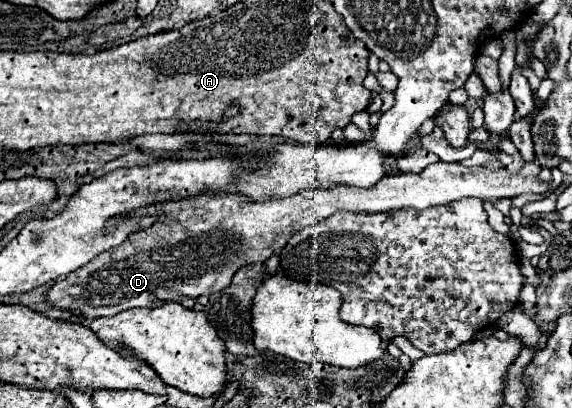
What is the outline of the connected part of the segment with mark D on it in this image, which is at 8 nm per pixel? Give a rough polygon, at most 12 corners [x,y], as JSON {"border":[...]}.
{"border":[[433,163],[371,189],[195,195],[47,291],[97,319],[217,293],[337,211],[545,193]]}

